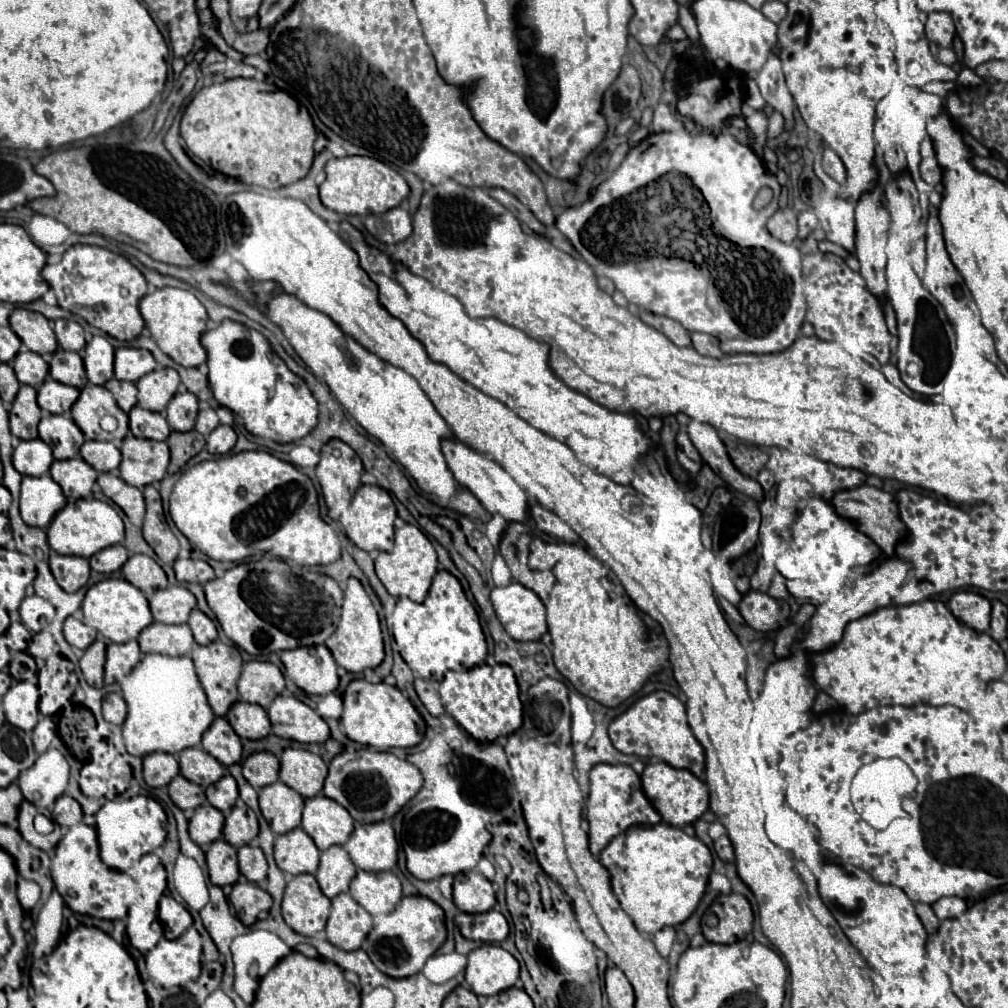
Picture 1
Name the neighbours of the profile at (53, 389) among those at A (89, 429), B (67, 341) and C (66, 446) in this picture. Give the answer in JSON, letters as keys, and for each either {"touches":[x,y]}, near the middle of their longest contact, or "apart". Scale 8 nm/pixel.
{"A":{"touches":[74,402]},"B":"apart","C":{"touches":[56,413]}}

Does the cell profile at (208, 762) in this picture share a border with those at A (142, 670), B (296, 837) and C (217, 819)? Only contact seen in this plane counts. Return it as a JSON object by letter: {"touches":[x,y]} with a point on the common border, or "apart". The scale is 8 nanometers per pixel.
{"A":{"touches":[188,747]},"B":"apart","C":"apart"}

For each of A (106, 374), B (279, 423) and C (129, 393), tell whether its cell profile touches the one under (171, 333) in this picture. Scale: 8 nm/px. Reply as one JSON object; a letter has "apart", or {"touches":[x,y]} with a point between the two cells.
{"A":"apart","B":{"touches":[203,346]},"C":"apart"}

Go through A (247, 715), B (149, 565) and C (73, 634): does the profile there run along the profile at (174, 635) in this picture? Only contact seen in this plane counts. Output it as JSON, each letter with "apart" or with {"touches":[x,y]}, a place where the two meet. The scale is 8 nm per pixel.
{"A":"apart","B":"apart","C":"apart"}

